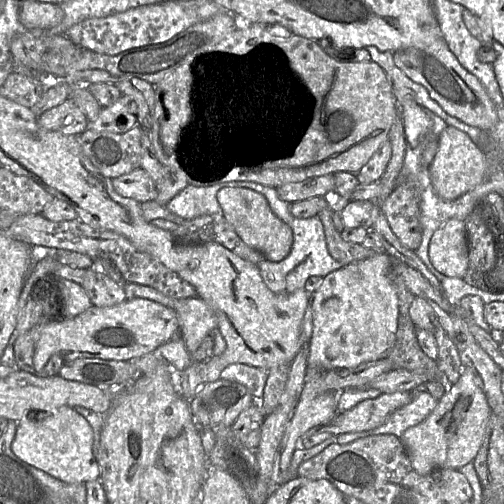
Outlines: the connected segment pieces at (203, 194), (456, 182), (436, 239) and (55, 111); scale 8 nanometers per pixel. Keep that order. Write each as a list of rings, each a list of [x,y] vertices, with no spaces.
[[[224,184],[208,187],[187,185],[169,201],[166,207],[178,218],[185,220],[204,215],[222,217],[223,211],[216,196],[224,187]]]
[[[447,126],[438,139],[438,149],[429,167],[432,185],[440,198],[452,201],[480,185],[487,176],[484,152],[470,136],[453,126]]]
[[[451,218],[444,222],[429,243],[429,258],[442,274],[463,279],[469,262],[469,249],[464,220]]]
[[[68,97],[60,105],[45,111],[38,118],[38,123],[45,130],[80,136],[87,129],[89,119],[77,103]]]

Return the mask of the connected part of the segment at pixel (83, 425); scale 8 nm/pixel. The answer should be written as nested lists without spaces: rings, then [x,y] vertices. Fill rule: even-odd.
[[[74,408],[51,409],[43,420],[36,423],[31,423],[24,414],[17,423],[11,449],[19,459],[68,484],[99,479],[101,470],[93,455],[92,427]]]

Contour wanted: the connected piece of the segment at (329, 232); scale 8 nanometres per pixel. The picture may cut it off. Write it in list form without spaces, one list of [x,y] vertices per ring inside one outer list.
[[[332,206],[323,209],[317,215],[323,224],[328,252],[342,266],[354,261],[364,260],[379,252],[366,248],[362,243],[358,244],[344,240],[340,232],[335,229],[331,216]]]

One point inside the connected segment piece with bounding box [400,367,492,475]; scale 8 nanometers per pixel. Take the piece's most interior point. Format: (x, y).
(450, 437)

